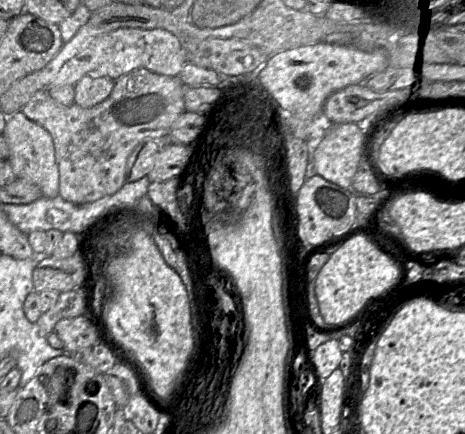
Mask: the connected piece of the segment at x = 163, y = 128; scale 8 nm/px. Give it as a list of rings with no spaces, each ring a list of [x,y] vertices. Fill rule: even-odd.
[[[138,68],[114,81],[110,95],[90,108],[75,103],[71,106],[61,105],[50,96],[48,89],[42,89],[33,94],[21,110],[28,119],[44,127],[52,137],[59,170],[59,195],[66,201],[84,204],[116,193],[126,183],[126,163],[133,149],[142,140],[164,141],[174,122],[186,111],[183,84],[177,76],[164,76]]]

